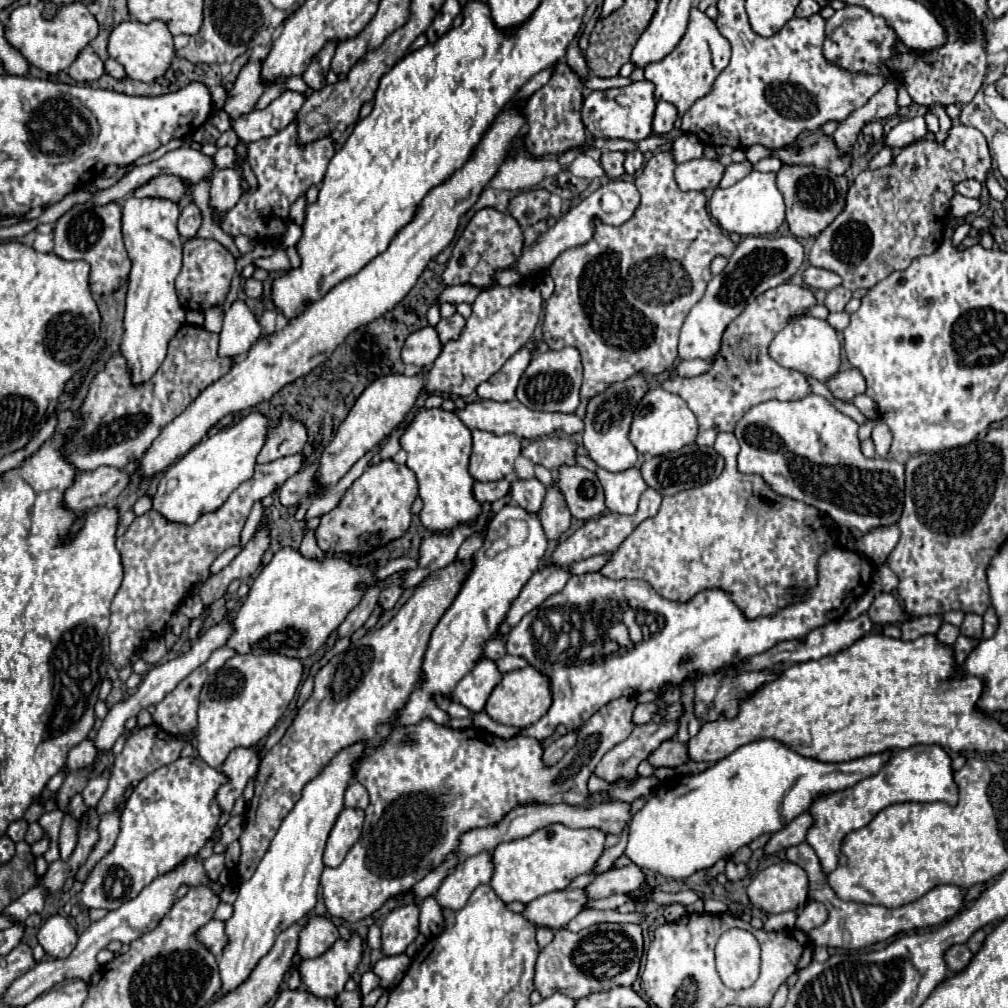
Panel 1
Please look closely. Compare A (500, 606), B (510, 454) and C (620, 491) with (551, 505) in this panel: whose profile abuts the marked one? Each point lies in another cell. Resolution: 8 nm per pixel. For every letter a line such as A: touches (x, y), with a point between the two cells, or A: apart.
A: touches (542, 526)
B: apart
C: apart

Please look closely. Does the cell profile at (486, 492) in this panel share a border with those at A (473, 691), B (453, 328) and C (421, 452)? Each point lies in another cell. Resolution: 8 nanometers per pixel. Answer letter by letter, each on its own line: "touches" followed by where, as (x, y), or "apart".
A: apart
B: apart
C: touches (474, 494)

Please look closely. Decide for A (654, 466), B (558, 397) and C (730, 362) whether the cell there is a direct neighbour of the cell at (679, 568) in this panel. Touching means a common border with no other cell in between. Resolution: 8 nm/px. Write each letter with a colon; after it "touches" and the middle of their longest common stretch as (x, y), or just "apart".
A: touches (723, 464)
B: apart
C: touches (719, 432)

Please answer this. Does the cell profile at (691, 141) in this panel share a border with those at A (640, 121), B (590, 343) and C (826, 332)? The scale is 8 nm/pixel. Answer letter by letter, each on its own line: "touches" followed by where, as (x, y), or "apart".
A: apart
B: touches (672, 155)
C: apart

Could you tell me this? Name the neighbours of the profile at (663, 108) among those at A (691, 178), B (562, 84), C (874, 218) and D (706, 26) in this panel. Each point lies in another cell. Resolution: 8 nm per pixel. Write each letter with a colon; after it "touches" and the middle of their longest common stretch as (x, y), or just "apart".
A: apart
B: apart
C: apart
D: touches (670, 103)

